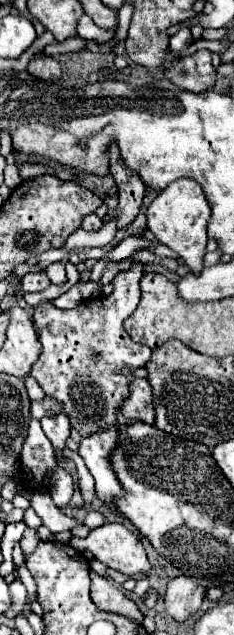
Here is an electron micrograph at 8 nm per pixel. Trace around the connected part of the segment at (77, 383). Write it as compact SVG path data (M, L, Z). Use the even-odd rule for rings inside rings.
M133 264L131 270L119 272L113 278L117 284L109 296L85 300L73 310L55 308L51 302L41 302L35 308L33 322L43 350L31 368L31 376L47 396L63 404L63 412L71 418L71 426L77 428L81 436L99 432L107 424L117 424L115 414L119 402L127 396L131 376L119 376L115 370L123 366L139 368L151 358L151 348L133 342L123 328L125 318L129 318L139 304L141 276L143 264Z

